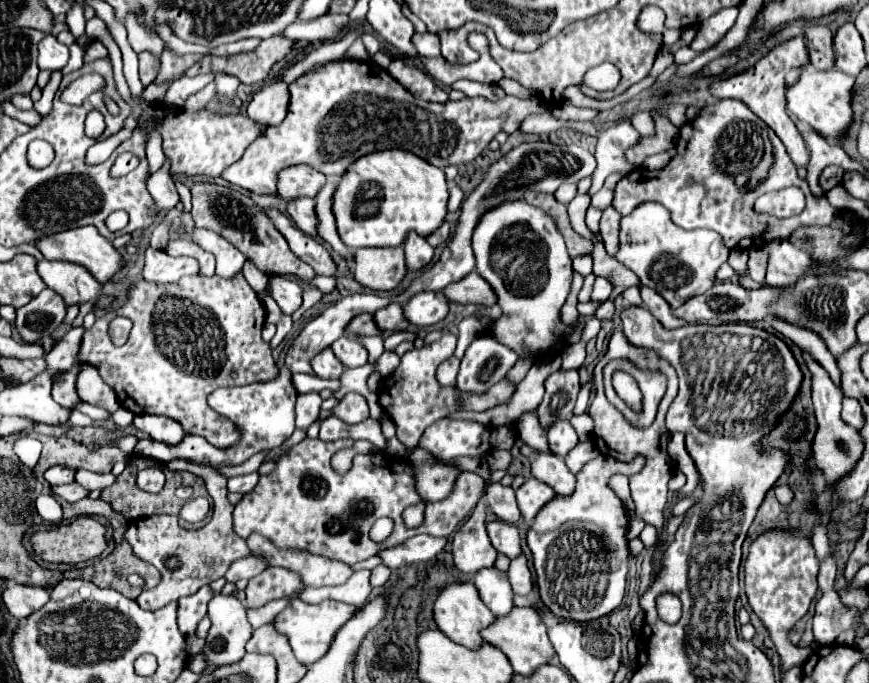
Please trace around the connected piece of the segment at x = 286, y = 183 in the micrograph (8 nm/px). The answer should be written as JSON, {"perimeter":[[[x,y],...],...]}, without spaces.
{"perimeter":[[[308,166],[284,168],[278,176],[278,196],[284,202],[294,202],[298,198],[316,198],[320,188],[326,184],[326,176]]]}

